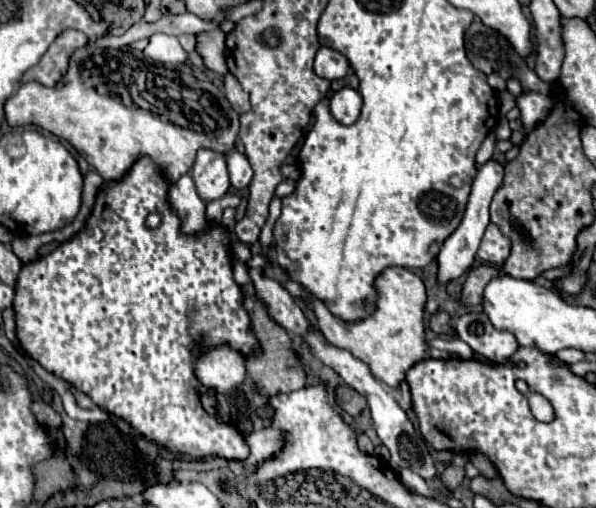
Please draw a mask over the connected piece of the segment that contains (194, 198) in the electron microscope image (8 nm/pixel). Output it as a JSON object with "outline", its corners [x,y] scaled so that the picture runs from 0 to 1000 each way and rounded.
{"outline":[[[317,343],[304,346],[280,374],[280,406],[304,433],[304,457],[314,465],[331,465],[351,453],[344,433],[344,398],[331,386],[327,362]]]}

